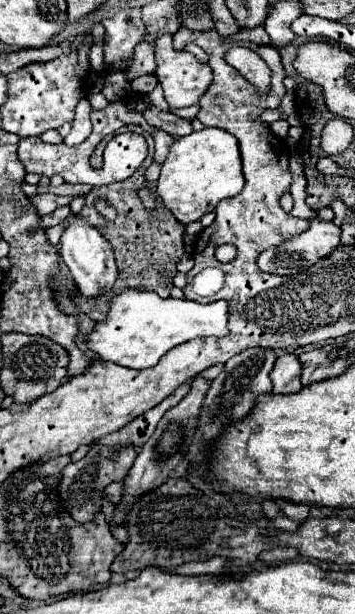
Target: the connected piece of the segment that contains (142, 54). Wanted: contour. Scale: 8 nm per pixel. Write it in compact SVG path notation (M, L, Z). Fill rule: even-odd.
M144 40L136 48L134 62L132 62L130 70L126 72L126 80L128 82L132 82L132 80L136 80L140 76L146 76L146 74L154 74L156 60L154 60L154 50L152 50L152 44L150 42L154 42L154 40Z

